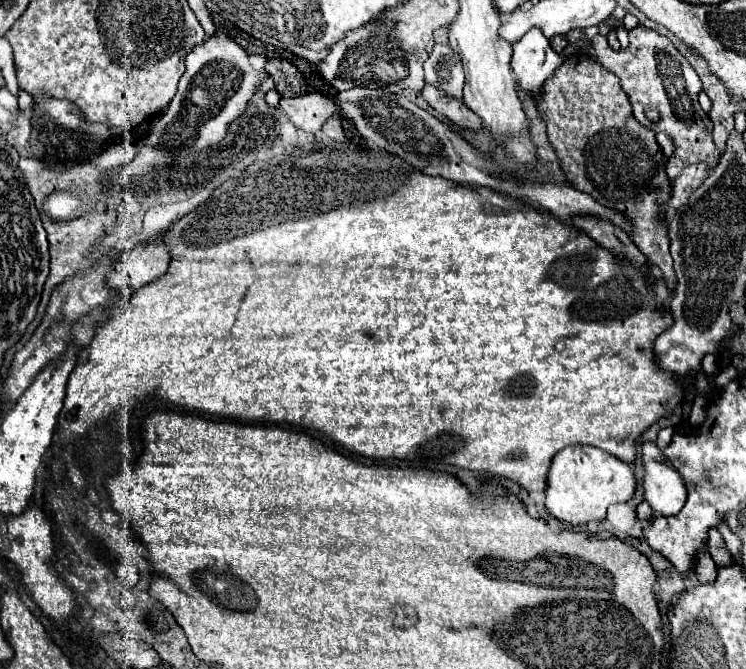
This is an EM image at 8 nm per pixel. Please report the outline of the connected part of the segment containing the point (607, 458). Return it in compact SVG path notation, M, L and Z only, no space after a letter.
M574 445L562 449L554 459L548 473L546 509L560 521L572 525L586 525L588 521L604 521L606 509L618 501L630 501L636 491L636 477L628 463L618 457L588 445Z

